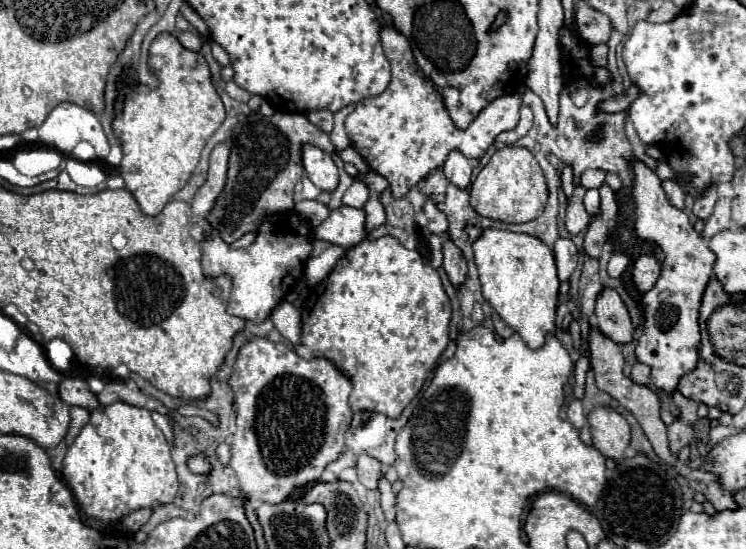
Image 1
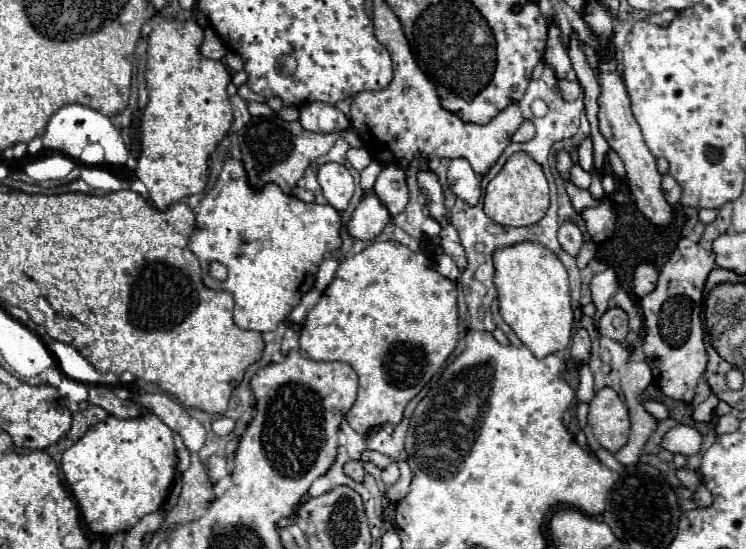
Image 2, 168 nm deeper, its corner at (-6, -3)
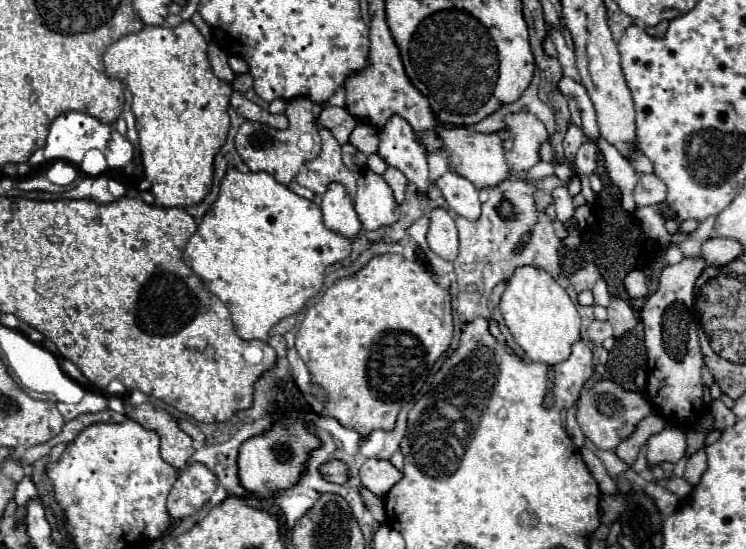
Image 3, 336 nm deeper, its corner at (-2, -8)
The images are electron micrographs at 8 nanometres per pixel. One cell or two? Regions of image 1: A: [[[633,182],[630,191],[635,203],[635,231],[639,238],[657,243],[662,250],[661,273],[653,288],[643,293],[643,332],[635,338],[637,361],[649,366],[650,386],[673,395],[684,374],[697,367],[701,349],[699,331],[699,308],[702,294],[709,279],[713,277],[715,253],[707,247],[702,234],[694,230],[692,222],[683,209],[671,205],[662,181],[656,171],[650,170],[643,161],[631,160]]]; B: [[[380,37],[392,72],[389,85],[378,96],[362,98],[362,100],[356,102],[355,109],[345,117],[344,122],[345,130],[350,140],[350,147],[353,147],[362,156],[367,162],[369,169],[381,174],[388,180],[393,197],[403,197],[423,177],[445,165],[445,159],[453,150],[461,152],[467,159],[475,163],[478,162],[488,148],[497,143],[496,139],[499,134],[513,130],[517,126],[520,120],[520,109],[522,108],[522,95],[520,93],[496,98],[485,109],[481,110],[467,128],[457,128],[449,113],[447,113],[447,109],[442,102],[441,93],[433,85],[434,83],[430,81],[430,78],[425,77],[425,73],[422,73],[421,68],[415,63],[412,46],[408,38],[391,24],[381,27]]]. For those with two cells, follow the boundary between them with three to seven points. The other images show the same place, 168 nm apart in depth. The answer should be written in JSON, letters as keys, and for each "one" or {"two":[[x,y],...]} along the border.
{"A":"one","B":"one"}

